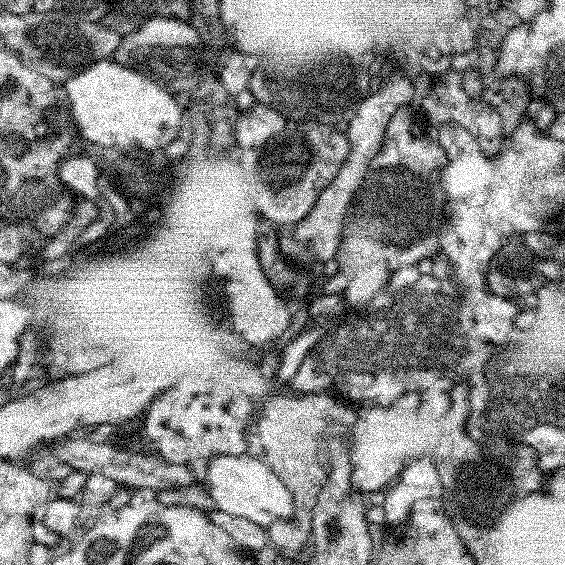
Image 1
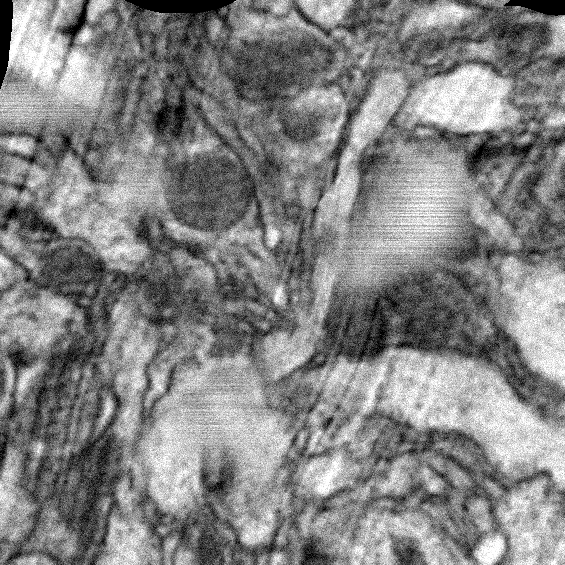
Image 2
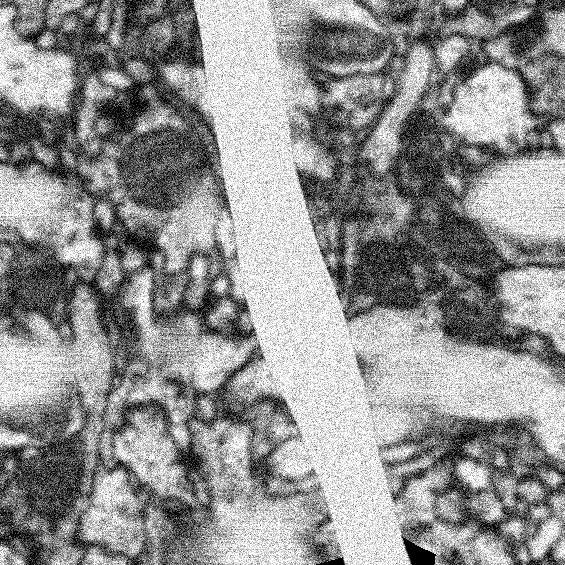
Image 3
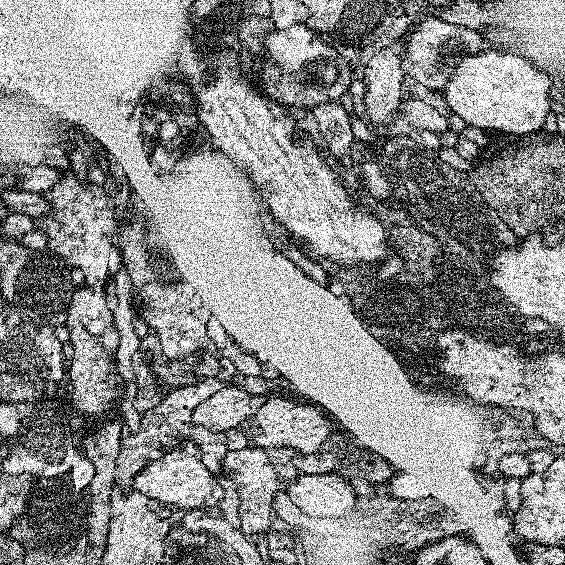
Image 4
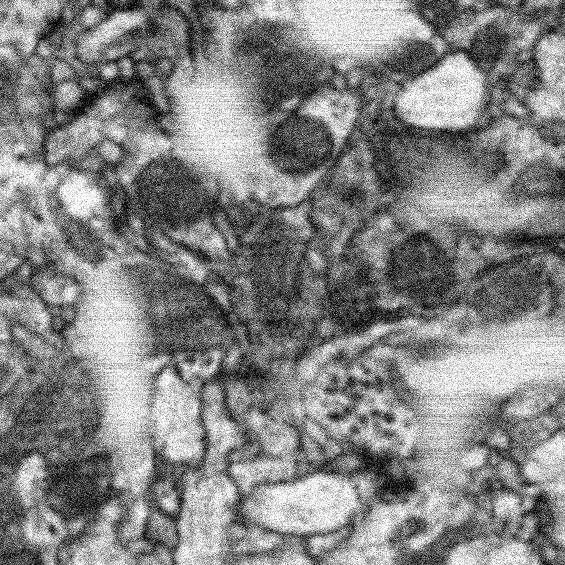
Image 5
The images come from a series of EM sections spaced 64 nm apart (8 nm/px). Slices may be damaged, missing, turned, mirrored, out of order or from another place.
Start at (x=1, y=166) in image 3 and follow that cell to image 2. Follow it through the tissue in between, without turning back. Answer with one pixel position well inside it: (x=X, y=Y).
(x=21, y=171)

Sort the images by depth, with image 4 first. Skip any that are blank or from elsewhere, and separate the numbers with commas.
4, 3, 2, 1, 5

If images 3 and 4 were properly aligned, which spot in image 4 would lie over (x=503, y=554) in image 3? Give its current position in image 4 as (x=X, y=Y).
(x=451, y=552)

